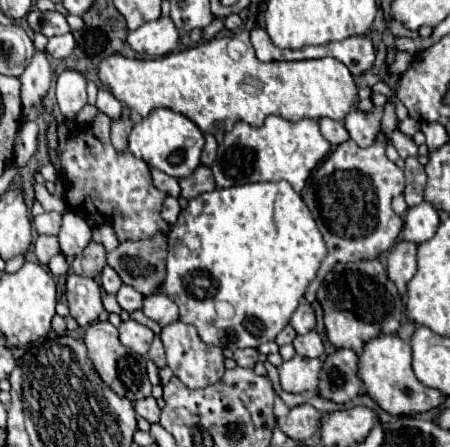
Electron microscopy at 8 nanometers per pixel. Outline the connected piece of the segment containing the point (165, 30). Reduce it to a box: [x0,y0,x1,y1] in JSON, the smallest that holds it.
[127,17,181,57]

